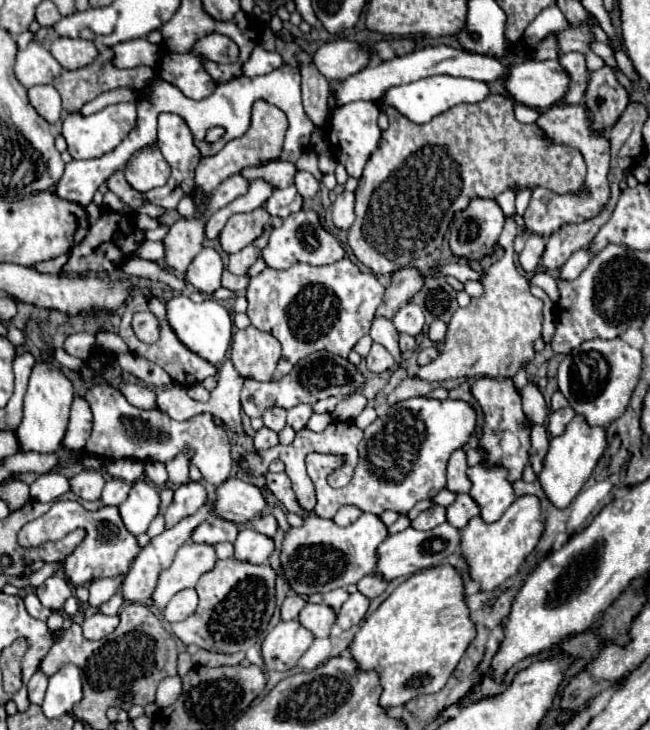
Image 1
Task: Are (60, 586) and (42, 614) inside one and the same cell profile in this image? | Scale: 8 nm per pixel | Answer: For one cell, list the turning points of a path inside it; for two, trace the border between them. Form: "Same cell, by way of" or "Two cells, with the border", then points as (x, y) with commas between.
Two cells, with the border (33, 590), (34, 593), (36, 593), (37, 598), (39, 598), (39, 600), (41, 601), (41, 604), (43, 604), (45, 608), (48, 608), (52, 611)

